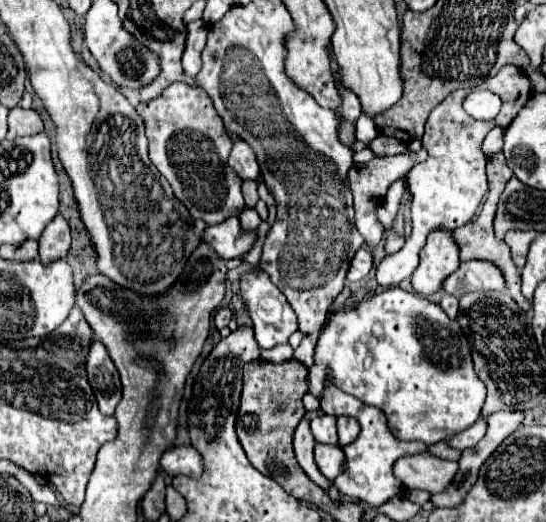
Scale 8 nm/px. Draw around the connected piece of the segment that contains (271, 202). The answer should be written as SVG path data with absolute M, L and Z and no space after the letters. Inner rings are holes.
M260 182L260 184L258 184L258 194L260 194L260 198L268 204L269 216L267 221L272 225L276 220L277 208L275 200L272 198L272 194L268 192L268 188L266 188L266 184L264 184L264 182Z

